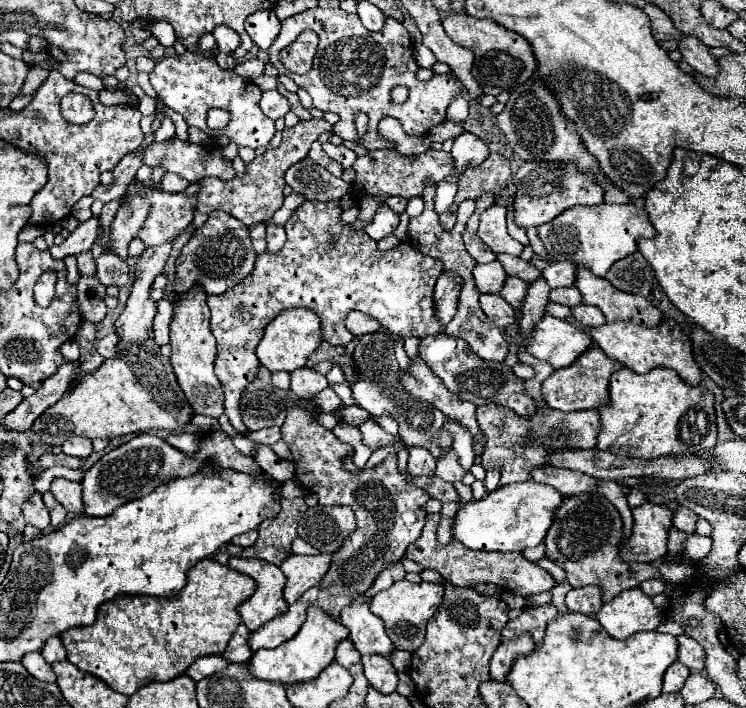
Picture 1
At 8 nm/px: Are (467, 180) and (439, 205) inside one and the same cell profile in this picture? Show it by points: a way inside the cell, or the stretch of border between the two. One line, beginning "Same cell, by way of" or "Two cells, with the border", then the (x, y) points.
Two cells, with the border (439, 214), (445, 213), (449, 209), (449, 206), (452, 205), (452, 203), (454, 202), (454, 197), (457, 193), (456, 175)

